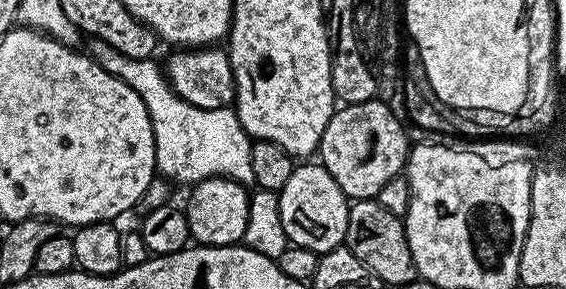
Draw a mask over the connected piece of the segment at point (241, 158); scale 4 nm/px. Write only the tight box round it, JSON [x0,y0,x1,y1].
[86,37,254,188]

